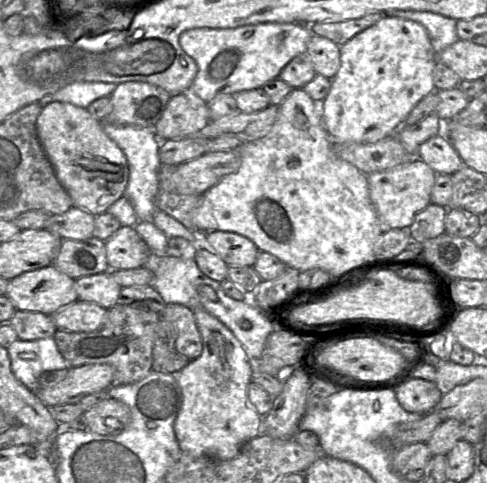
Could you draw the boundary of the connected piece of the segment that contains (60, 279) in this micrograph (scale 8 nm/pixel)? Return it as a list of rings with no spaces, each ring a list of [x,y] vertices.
[[[52,264],[10,279],[5,295],[16,310],[47,315],[78,300],[75,280]]]

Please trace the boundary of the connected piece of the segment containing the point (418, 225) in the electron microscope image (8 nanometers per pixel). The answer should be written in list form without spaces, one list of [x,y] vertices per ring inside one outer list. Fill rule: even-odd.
[[[430,203],[424,210],[416,214],[410,225],[412,240],[423,243],[445,232],[445,216],[447,208]]]

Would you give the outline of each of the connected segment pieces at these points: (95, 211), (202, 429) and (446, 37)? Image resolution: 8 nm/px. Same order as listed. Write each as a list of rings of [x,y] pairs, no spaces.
[[[58,101],[41,103],[43,108],[36,121],[37,136],[58,181],[69,194],[74,207],[81,208],[94,216],[105,213],[115,201],[125,195],[129,179],[125,154],[106,135],[103,130],[103,121],[95,119],[86,108]]]
[[[194,308],[193,314],[202,338],[202,353],[176,375],[182,401],[174,421],[174,434],[182,453],[192,457],[229,460],[239,453],[245,443],[263,431],[263,418],[253,409],[247,398],[247,388],[252,382],[253,362],[240,341],[220,320],[203,308]]]
[[[386,10],[386,11],[379,11],[379,12],[385,13],[386,16],[409,19],[423,25],[429,34],[430,41],[436,55],[438,55],[446,47],[455,43],[459,39],[456,33],[457,20],[453,18],[449,18],[441,14],[433,13],[430,11]]]

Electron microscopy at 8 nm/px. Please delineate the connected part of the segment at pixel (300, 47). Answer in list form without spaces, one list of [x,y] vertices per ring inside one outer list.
[[[261,23],[236,28],[194,28],[183,32],[179,43],[181,48],[192,57],[198,67],[196,77],[189,89],[190,92],[210,102],[219,94],[236,94],[245,90],[264,87],[277,79],[282,69],[296,56],[305,53],[313,34],[310,25],[300,23]]]

